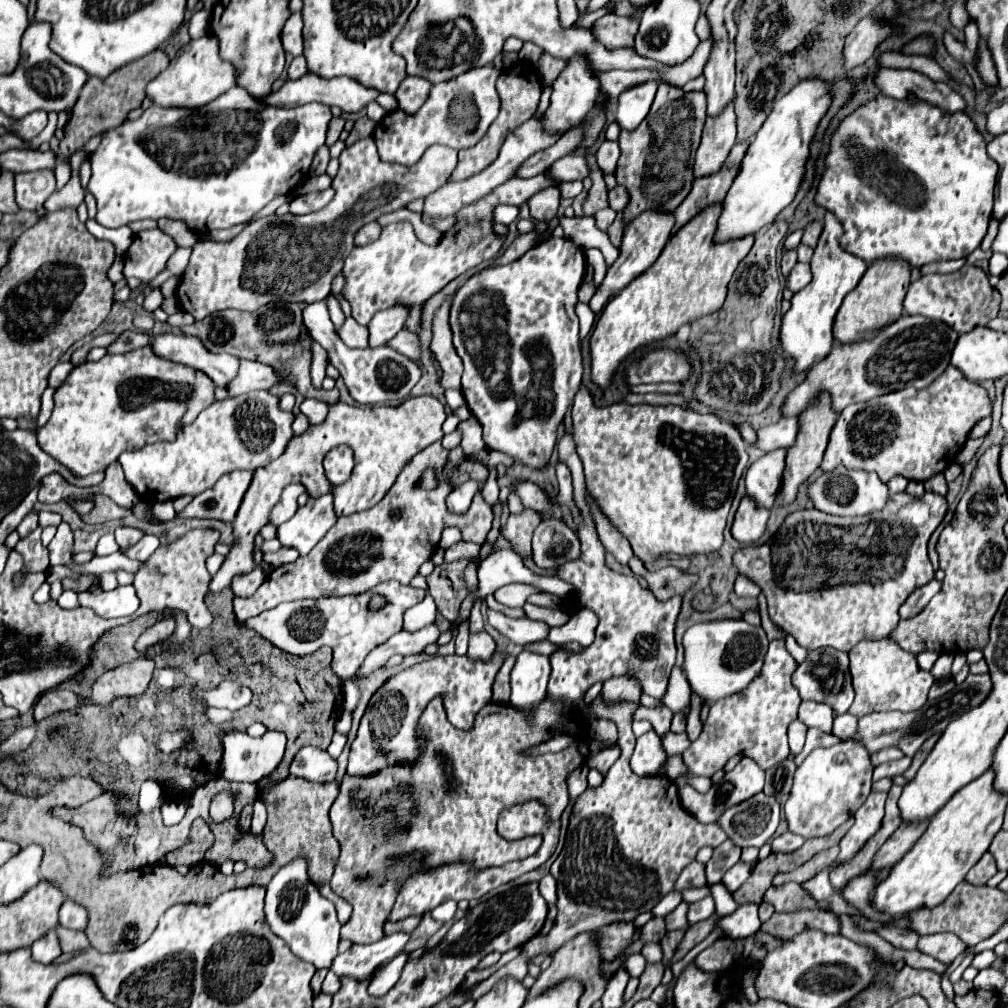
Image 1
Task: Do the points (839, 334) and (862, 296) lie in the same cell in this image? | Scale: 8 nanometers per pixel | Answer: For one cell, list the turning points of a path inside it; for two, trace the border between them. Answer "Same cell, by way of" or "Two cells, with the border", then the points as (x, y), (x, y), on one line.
Same cell, by way of (840, 333)

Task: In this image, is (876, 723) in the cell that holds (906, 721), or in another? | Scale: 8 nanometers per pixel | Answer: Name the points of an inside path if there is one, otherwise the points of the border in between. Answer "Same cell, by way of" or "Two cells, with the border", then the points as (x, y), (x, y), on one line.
Same cell, by way of (891, 721)

